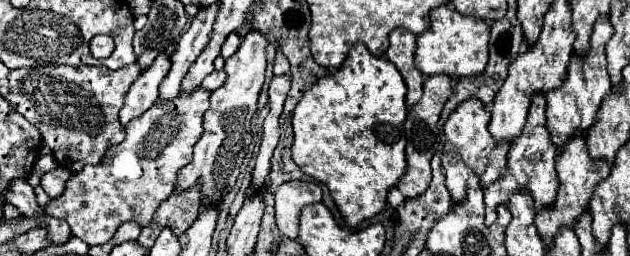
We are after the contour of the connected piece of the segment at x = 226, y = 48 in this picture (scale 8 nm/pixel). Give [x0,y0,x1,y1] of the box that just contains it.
[221,31,241,57]

